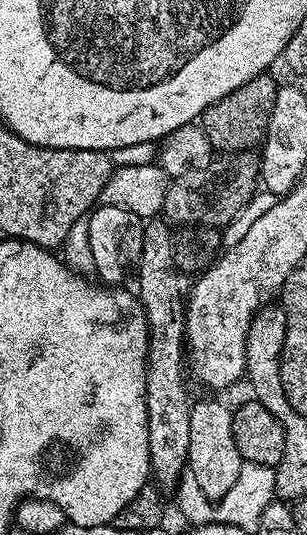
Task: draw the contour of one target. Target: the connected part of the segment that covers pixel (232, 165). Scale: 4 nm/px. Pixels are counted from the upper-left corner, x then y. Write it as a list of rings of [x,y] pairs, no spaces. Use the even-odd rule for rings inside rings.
[[[229,152],[214,157],[207,166],[187,170],[169,183],[164,221],[177,228],[223,228],[252,200],[259,186],[260,173],[260,161],[253,152]]]

